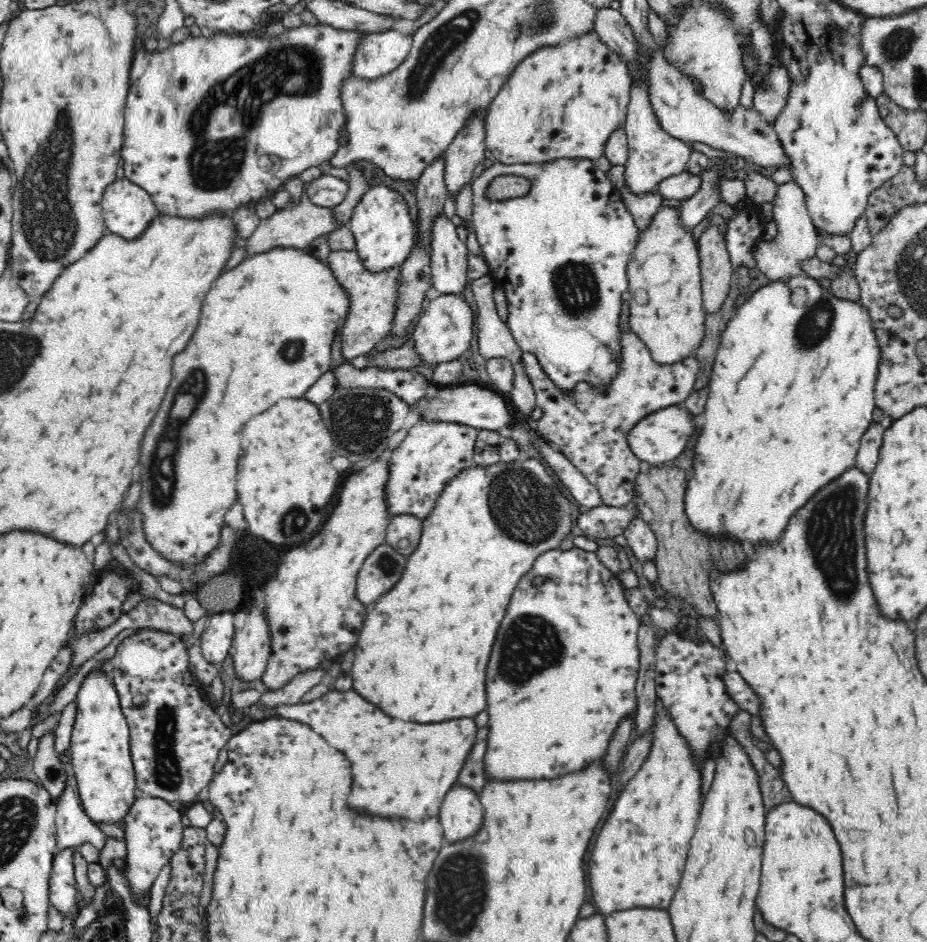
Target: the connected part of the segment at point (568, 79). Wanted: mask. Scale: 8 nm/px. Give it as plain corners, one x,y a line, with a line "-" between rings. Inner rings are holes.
595,32
563,41
557,45
547,45
535,50
528,55
518,66
514,72
504,80
498,94
492,99
492,102
485,109
484,130
485,145
493,154
495,161
502,164
544,164
550,160
558,160
560,158
584,158
591,161
604,155
605,144
609,136
619,130
619,126
624,127
626,120
627,108
631,95
632,78
628,70
625,60
620,55
611,50
606,44
602,43

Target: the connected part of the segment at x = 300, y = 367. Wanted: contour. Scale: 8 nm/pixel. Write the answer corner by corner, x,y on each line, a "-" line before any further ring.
277,247
252,257
246,257
236,268
224,272
220,276
220,280
216,280
216,284
212,284
212,288
208,290
208,296
204,298
200,322
198,322
198,328
194,332
188,348
184,348
184,352
174,356
174,362
172,362
174,378
168,386
168,392
162,400
162,406
160,406
156,418
152,420
152,426
144,434
142,450
140,450
140,466
142,468
140,468
139,483
141,491
136,509
142,513
143,531
148,542
166,560
192,566
192,564
202,562
214,548
218,548
220,530
222,530
222,526
225,526
224,514
236,498
236,472
238,472
236,466
238,466
238,458
242,452
238,438
240,438
244,424
252,416
268,410
272,406
272,402
278,402
280,398
302,398
320,376
331,370
331,344
334,342
336,330
340,330
344,326
344,321
348,318
348,310
350,310
350,299
342,285
332,275
332,269
328,267
328,262
320,262
314,257
314,254
304,249

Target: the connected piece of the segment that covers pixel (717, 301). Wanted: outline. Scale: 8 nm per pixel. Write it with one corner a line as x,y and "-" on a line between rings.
716,225
706,228
698,238
698,253
700,253
701,295
705,312
720,313
735,270
726,249
726,239

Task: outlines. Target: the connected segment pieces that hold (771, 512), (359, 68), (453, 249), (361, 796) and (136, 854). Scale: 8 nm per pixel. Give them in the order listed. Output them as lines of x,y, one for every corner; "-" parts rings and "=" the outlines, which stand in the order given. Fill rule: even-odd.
796,276
777,282
770,282
754,292
751,298
738,307
736,317
727,322
722,333
713,362
709,381
710,394
704,408
704,424
700,428
696,448
694,448
694,474
690,476
684,495
686,515
690,524
711,536
727,536
738,542
758,542
773,544
780,540
784,528
798,508
808,504
808,500
827,484
838,478
848,468
855,466
856,455
862,435
873,422
872,412
876,410
875,387
878,378
880,347
875,328
868,315
868,309
858,301
840,300
819,285
810,276
=
396,30
366,35
356,46
353,74
372,80
392,72
407,57
412,41
=
444,213
432,220
431,274
440,294
462,294
468,284
467,244
460,240
457,226
=
328,691
309,703
280,704
277,715
290,721
308,724
318,732
330,746
344,752
352,766
352,788
348,796
348,806
370,816
396,816
406,820
420,820
424,816
436,816
438,808
458,778
462,764
476,740
476,724
472,718
450,720
442,724
412,724
390,716
384,716
378,708
366,702
356,692
=
148,795
147,798
137,798
122,820
121,826
125,832
123,840
127,849
124,871
133,900
142,898
151,890
162,866
166,866
174,852
180,848
184,828
181,816
182,813
168,801

